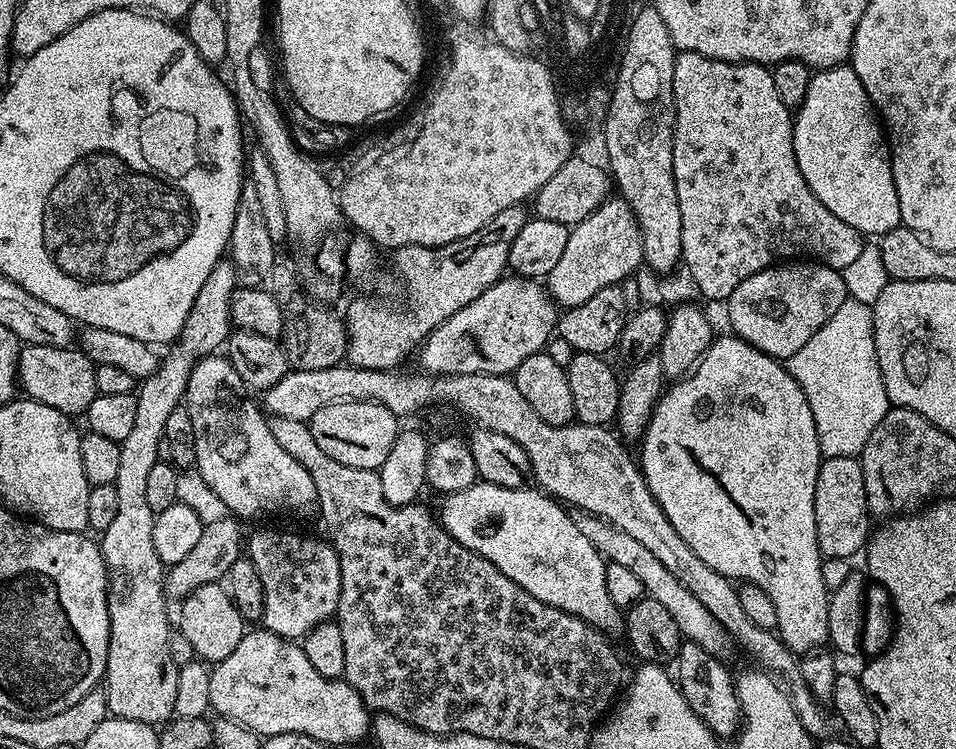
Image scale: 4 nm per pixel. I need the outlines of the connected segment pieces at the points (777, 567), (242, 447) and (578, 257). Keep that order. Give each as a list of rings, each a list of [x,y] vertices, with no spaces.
[[[733,334],[717,335],[704,357],[696,363],[695,368],[687,376],[665,387],[638,447],[640,447],[640,456],[638,452],[640,471],[644,473],[644,481],[648,484],[650,494],[654,494],[666,518],[670,518],[670,526],[678,530],[682,542],[686,542],[686,546],[690,546],[690,550],[694,550],[694,554],[698,554],[698,558],[702,558],[702,562],[710,566],[710,570],[722,574],[733,582],[751,582],[770,598],[770,602],[774,602],[774,610],[778,614],[776,623],[778,638],[790,651],[808,654],[813,650],[823,649],[828,644],[830,591],[822,580],[823,559],[818,546],[818,530],[814,522],[814,486],[818,482],[822,457],[818,446],[818,430],[814,426],[814,414],[810,414],[810,406],[806,402],[806,394],[802,394],[802,386],[794,382],[787,367],[776,358],[748,344],[741,337]]]
[[[213,354],[207,356],[205,360],[199,360],[194,366],[194,370],[188,379],[188,389],[184,392],[182,404],[183,407],[187,408],[190,414],[190,422],[194,425],[194,438],[196,439],[195,471],[199,472],[202,478],[206,480],[207,486],[210,486],[210,489],[214,490],[219,498],[222,498],[227,511],[231,513],[233,517],[239,518],[241,521],[247,522],[247,520],[254,519],[255,516],[276,516],[279,512],[308,512],[311,508],[313,511],[313,509],[317,507],[314,478],[310,478],[310,474],[306,474],[302,462],[294,462],[294,458],[290,458],[290,454],[286,454],[286,450],[282,450],[282,446],[278,446],[278,442],[272,433],[272,425],[269,417],[262,411],[261,405],[257,403],[257,401],[256,405],[248,395],[250,395],[248,385],[242,382],[238,370],[234,370],[234,366],[229,364],[223,355]]]
[[[607,198],[588,218],[575,224],[568,233],[558,266],[546,277],[548,295],[561,309],[582,306],[598,290],[606,290],[606,286],[623,285],[631,277],[628,275],[644,264],[642,234],[632,207],[623,198],[615,199]]]

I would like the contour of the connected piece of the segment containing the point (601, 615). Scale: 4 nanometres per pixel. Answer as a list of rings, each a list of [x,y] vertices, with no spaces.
[[[477,482],[472,484],[466,490],[458,490],[457,492],[449,492],[443,497],[444,505],[438,511],[438,519],[440,524],[449,532],[450,535],[462,546],[466,546],[466,550],[470,550],[474,554],[478,554],[482,558],[486,558],[494,566],[498,566],[498,570],[502,570],[502,574],[506,574],[506,578],[510,578],[518,586],[522,586],[522,590],[526,590],[530,594],[534,594],[534,598],[538,598],[538,602],[554,606],[563,612],[569,612],[571,616],[580,616],[590,626],[594,626],[603,633],[609,631],[608,628],[619,629],[622,624],[622,610],[618,606],[614,606],[614,602],[610,602],[610,593],[606,590],[606,570],[608,564],[603,556],[598,554],[598,550],[594,550],[594,546],[583,536],[582,530],[578,530],[573,513],[569,511],[563,503],[557,502],[547,492],[536,486],[527,488],[507,488],[506,486],[494,486],[493,484],[485,484]]]

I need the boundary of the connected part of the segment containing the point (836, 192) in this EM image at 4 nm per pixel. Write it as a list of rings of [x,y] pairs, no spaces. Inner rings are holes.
[[[847,63],[812,72],[806,98],[794,112],[792,137],[798,170],[802,170],[806,186],[810,186],[814,194],[818,194],[818,202],[822,202],[822,206],[826,206],[830,214],[842,218],[846,226],[854,226],[854,230],[868,238],[879,238],[890,230],[901,227],[898,190],[894,186],[892,173],[892,150],[879,115],[872,107],[862,82],[858,82],[858,74],[854,74]]]

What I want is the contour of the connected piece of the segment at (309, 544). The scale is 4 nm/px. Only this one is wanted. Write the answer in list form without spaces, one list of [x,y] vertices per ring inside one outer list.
[[[264,528],[249,535],[246,540],[247,559],[254,562],[254,570],[262,578],[264,599],[263,627],[287,640],[303,641],[319,624],[329,623],[335,617],[338,598],[342,590],[340,556],[327,539],[303,536],[300,532],[279,532],[276,528]]]

